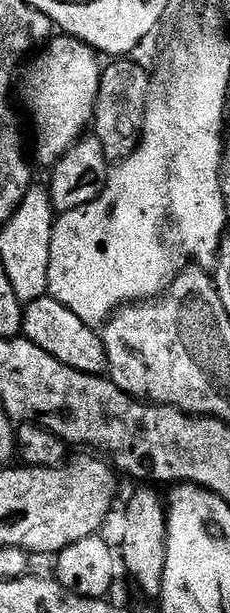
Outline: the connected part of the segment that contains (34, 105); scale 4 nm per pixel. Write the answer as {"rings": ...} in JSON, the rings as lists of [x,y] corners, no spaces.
{"rings":[[[57,35],[24,66],[25,105],[33,116],[39,164],[56,165],[66,150],[90,128],[103,68],[102,62],[97,60],[98,54],[91,46],[68,35]]]}

